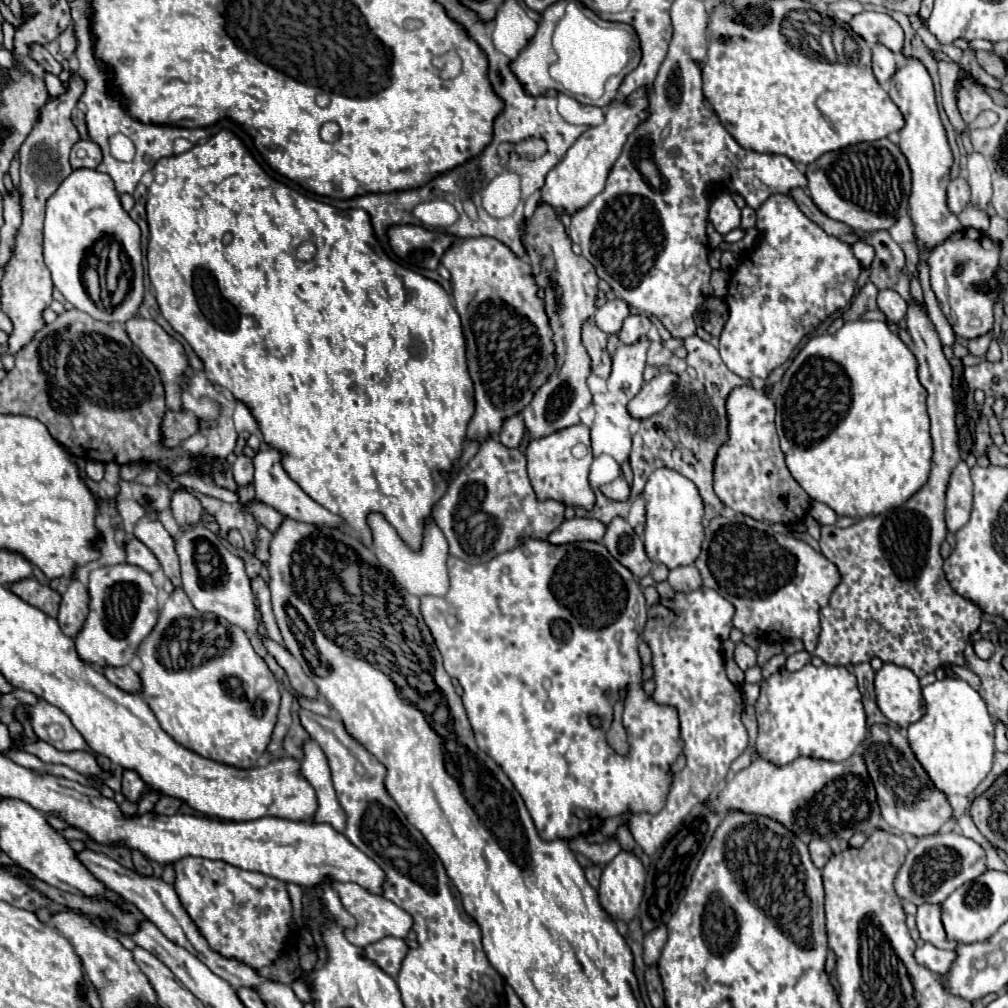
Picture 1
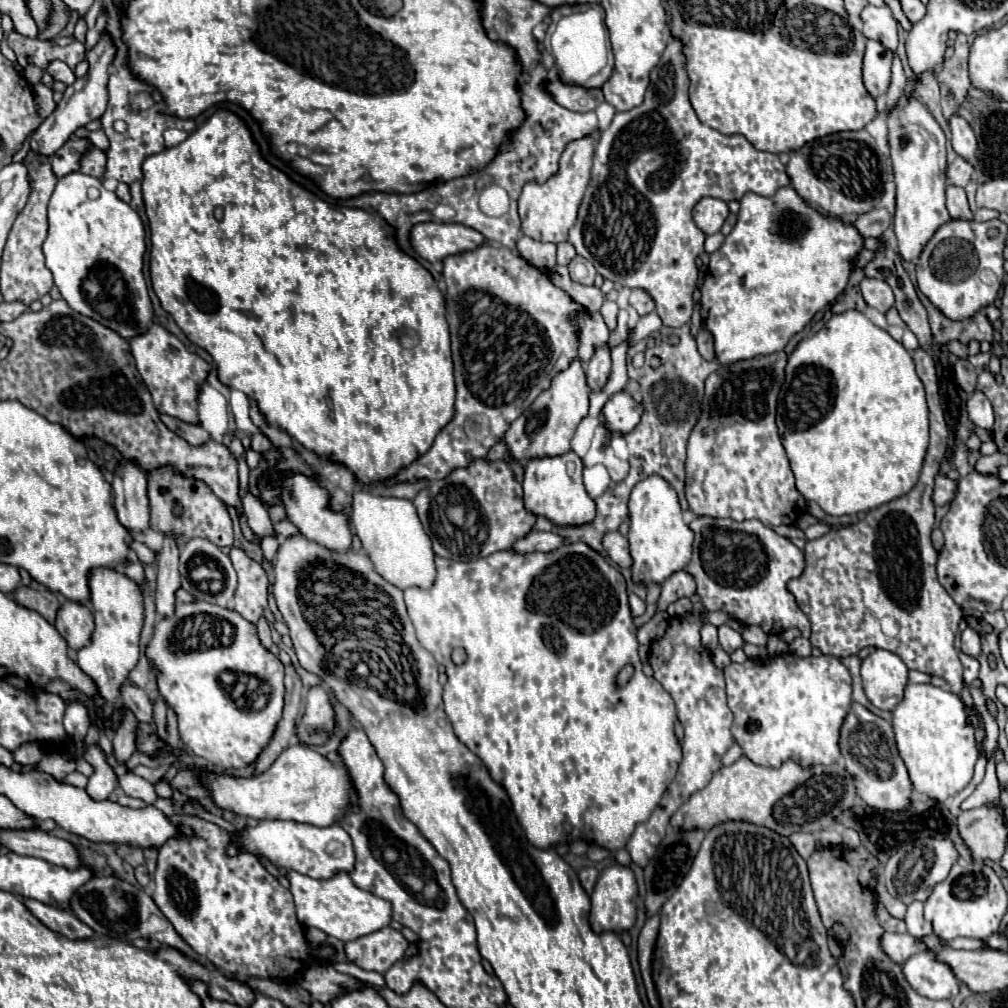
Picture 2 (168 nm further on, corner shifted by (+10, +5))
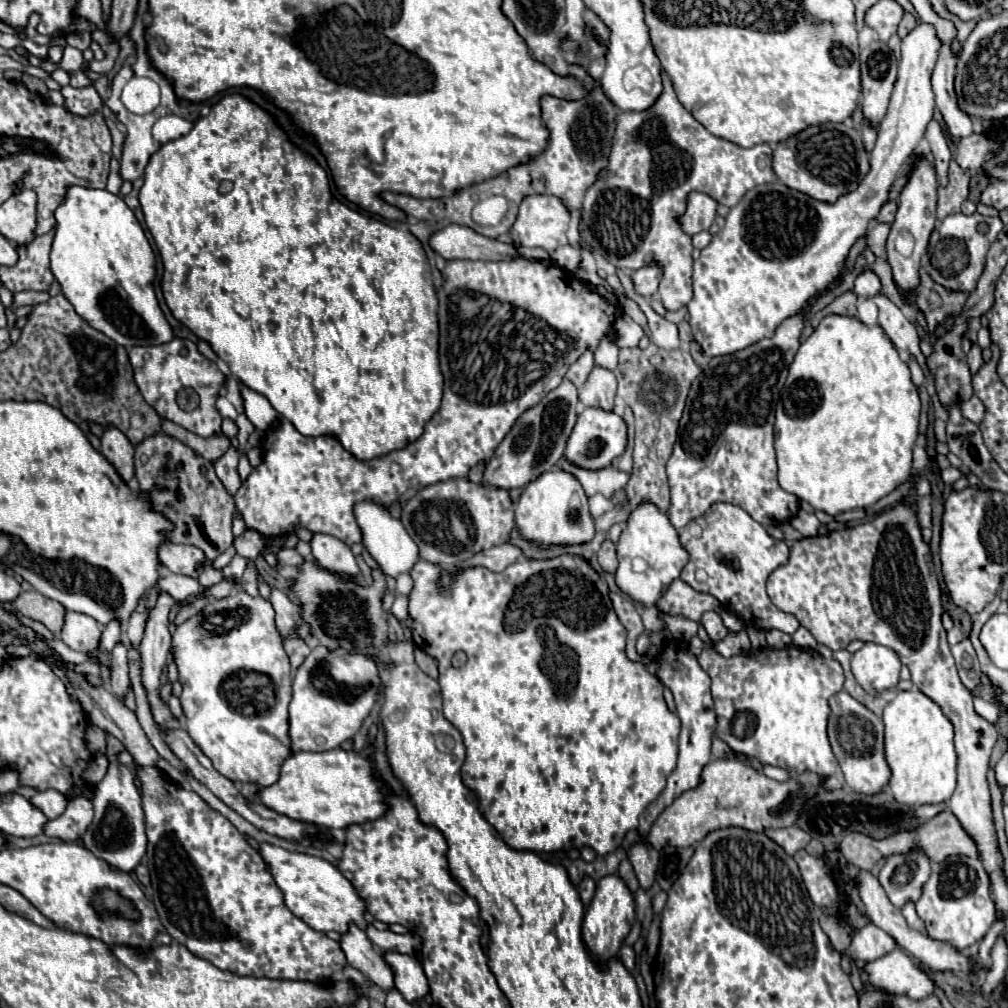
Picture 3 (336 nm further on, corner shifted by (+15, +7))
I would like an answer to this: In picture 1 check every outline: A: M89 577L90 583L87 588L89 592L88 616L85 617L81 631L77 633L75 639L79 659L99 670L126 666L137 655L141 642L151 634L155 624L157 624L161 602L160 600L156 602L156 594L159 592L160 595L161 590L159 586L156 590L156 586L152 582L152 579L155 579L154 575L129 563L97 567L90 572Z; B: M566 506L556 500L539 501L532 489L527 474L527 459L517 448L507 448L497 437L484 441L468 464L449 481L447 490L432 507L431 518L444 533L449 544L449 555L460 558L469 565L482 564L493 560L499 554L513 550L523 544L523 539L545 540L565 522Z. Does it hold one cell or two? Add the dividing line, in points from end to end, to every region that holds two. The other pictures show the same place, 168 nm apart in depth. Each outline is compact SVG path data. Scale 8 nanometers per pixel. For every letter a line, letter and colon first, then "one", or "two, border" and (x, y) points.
A: one
B: one

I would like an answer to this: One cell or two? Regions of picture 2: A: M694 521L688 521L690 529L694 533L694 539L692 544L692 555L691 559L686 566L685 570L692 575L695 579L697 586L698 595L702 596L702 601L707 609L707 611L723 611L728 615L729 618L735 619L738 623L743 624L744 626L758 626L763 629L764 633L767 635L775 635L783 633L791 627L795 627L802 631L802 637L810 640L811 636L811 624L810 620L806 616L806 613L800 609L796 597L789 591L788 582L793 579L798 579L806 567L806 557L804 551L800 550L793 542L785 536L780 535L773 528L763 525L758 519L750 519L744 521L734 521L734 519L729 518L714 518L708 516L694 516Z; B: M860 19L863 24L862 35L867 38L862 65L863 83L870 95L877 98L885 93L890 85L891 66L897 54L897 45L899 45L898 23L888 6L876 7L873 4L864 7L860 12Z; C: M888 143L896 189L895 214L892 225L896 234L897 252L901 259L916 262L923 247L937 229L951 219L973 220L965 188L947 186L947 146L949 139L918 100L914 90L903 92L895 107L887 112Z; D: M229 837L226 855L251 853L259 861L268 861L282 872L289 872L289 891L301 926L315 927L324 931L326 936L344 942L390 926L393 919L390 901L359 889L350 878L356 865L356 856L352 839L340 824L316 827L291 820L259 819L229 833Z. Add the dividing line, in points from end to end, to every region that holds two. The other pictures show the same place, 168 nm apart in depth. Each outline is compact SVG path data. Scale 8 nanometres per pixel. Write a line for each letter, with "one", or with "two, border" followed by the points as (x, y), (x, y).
A: one
B: two, border (867, 40), (872, 38), (881, 42), (895, 55)
C: two, border (947, 186), (944, 192), (946, 198), (945, 206), (951, 218)
D: two, border (289, 872), (295, 870), (318, 879), (331, 878), (340, 872), (349, 874)

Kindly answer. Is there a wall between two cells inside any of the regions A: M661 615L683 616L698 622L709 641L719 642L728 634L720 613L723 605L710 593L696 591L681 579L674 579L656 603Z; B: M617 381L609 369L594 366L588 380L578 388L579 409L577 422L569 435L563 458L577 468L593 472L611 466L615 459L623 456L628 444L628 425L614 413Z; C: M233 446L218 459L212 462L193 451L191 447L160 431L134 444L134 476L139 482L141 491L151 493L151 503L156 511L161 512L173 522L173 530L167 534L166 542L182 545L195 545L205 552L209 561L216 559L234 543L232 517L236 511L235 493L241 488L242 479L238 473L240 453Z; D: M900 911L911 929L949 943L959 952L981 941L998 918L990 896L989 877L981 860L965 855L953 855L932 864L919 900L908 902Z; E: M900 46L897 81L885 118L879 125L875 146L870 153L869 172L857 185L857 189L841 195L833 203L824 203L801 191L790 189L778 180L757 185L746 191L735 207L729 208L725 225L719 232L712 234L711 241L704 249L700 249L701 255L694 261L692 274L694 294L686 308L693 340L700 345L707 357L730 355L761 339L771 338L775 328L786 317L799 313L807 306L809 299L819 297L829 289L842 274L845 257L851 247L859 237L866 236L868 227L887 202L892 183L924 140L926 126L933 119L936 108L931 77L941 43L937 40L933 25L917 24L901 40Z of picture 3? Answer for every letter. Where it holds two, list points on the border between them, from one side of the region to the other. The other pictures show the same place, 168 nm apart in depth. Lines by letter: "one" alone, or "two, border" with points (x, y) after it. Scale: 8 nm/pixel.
A: two, border (719, 614), (714, 609), (706, 610), (700, 616), (699, 622)
B: two, border (581, 407), (597, 407), (612, 412)
C: two, border (213, 462), (214, 473), (224, 487), (234, 495)
D: two, border (914, 903), (916, 914), (922, 921), (926, 933)
E: one

